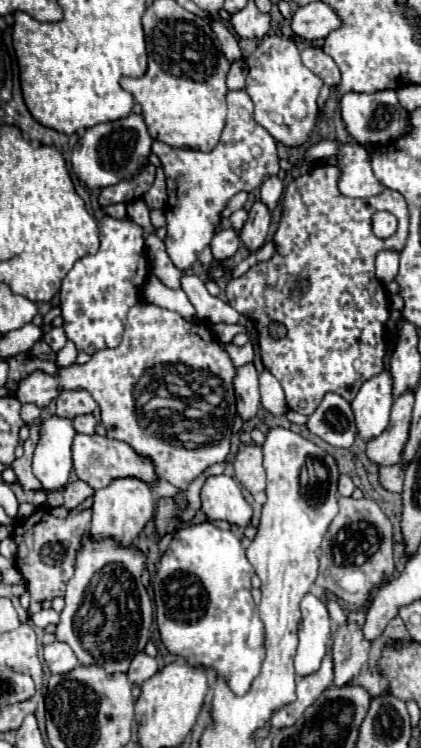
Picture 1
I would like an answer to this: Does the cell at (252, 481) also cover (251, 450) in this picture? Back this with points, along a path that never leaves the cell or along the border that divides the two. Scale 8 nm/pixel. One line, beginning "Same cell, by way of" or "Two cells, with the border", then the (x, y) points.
Same cell, by way of (250, 466)

